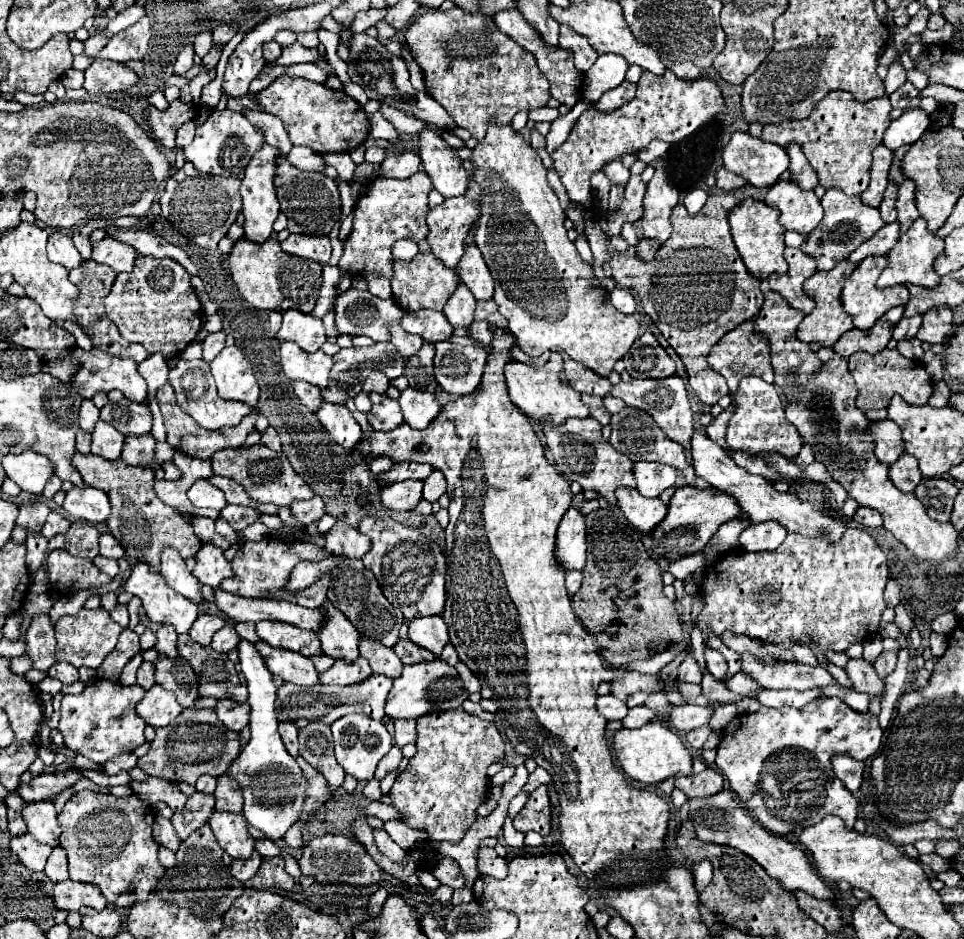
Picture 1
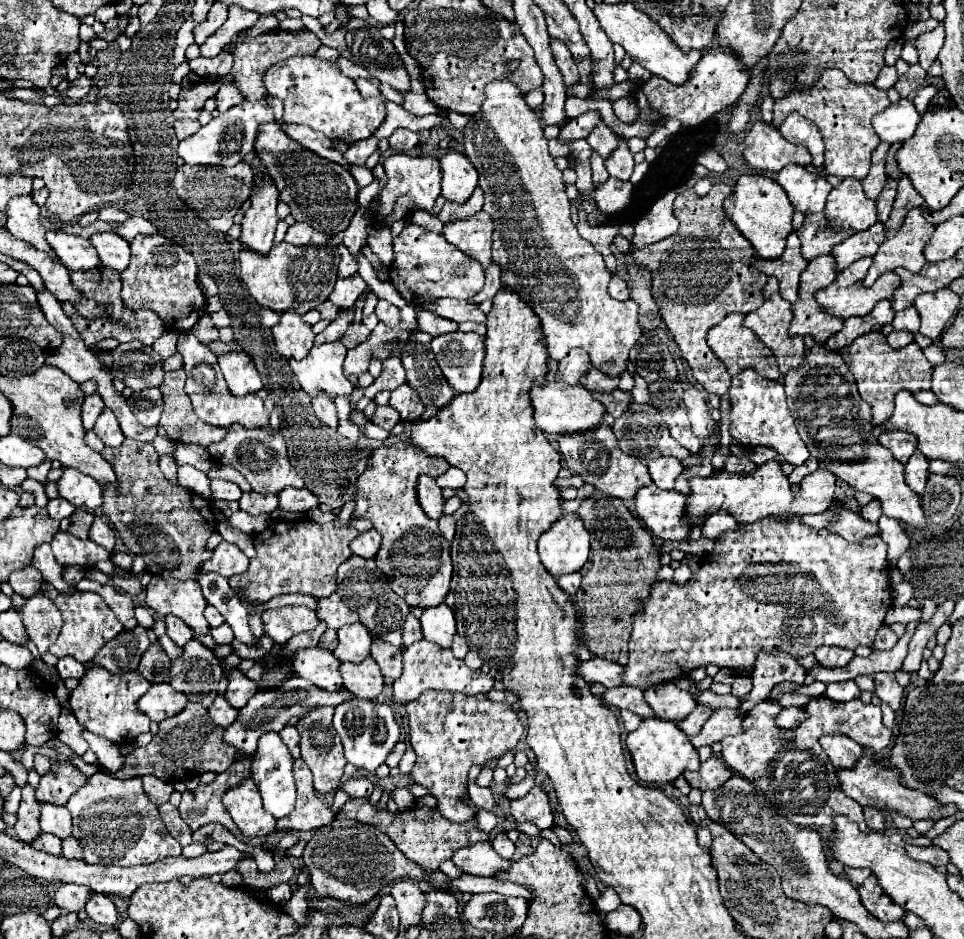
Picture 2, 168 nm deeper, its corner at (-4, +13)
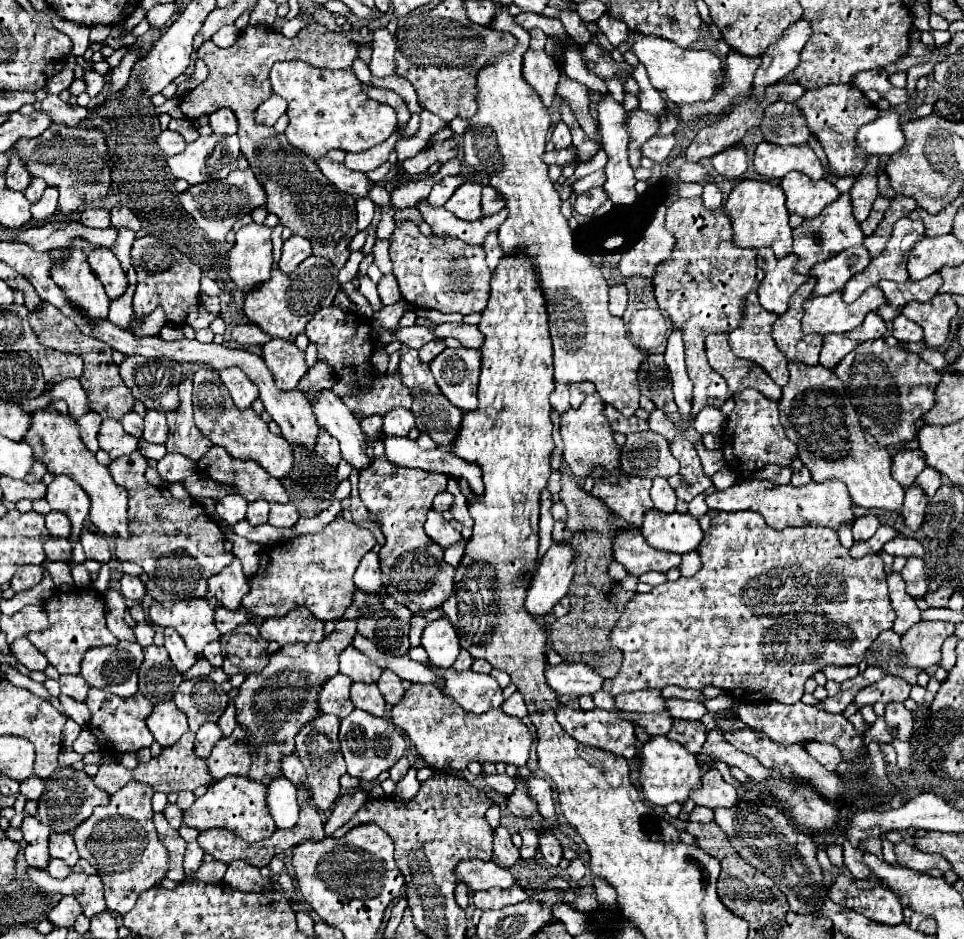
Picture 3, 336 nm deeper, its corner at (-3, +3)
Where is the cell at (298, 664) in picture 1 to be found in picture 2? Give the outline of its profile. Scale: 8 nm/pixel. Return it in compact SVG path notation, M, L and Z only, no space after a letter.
M307 648L293 654L291 668L297 676L307 678L311 684L323 690L337 690L339 686L343 686L337 662L339 660L329 650Z

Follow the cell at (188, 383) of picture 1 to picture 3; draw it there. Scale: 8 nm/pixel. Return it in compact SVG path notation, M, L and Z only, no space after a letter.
M200 368L196 370L192 380L194 380L194 424L212 444L228 450L232 458L254 460L258 466L264 466L264 470L268 470L268 474L278 480L294 476L292 474L294 458L288 442L272 434L268 430L268 424L254 410L238 410L216 370Z

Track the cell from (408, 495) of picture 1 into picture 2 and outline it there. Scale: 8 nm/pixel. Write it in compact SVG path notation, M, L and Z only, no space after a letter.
M419 476L417 480L417 500L423 508L423 512L429 516L429 518L435 518L439 520L439 516L443 514L443 504L445 504L445 498L441 496L441 488L435 484L435 480L431 476Z

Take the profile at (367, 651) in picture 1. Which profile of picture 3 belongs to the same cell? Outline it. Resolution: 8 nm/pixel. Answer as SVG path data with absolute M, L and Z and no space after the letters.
M384 670L384 672L382 672L382 678L380 678L380 682L378 682L378 688L380 688L384 700L386 700L390 706L394 706L396 702L400 702L402 696L404 696L404 686L402 686L400 678L398 678L394 672L390 672L390 670Z

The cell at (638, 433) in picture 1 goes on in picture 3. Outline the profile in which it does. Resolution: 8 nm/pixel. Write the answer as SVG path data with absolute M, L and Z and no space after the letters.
M636 432L626 436L626 444L620 456L620 470L626 476L640 478L670 478L678 474L678 462L670 452L670 444L660 434Z

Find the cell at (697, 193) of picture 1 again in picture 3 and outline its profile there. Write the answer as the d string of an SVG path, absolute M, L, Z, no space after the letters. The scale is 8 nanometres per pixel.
M706 182L704 184L702 202L704 202L704 208L710 210L710 212L720 212L724 208L724 204L722 204L722 192L720 192L720 188L714 182Z

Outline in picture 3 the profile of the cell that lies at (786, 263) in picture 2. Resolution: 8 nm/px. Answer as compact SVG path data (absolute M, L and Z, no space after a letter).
M760 248L756 252L756 262L766 270L766 276L758 288L762 308L774 314L784 314L784 310L788 310L790 296L808 280L808 276L794 272L794 254L776 258L770 248Z

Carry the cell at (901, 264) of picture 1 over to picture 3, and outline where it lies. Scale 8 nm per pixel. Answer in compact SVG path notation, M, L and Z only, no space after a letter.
M900 218L894 228L888 244L884 246L882 254L878 258L872 258L870 264L854 274L848 284L842 290L842 300L846 304L854 302L870 284L878 284L880 280L892 280L892 282L906 282L908 280L908 254L912 252L912 246L924 238L924 226L918 220Z

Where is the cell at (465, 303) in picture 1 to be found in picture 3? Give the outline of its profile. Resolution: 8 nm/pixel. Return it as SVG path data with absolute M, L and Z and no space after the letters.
M440 324L432 330L436 336L452 336L456 338L464 348L480 350L484 342L484 334L478 330L478 326L468 326L468 324Z

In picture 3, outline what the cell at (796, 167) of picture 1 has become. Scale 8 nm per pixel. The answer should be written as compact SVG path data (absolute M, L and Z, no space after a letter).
M778 100L764 110L764 120L760 124L764 140L770 144L804 144L810 136L806 118L796 104Z

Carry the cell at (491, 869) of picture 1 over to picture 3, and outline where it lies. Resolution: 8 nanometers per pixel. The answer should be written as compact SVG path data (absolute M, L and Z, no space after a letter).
M504 826L494 830L494 856L506 868L512 868L520 860L518 848L512 844L510 832Z

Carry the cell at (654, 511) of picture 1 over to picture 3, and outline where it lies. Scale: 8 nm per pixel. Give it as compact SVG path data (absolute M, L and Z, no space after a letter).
M650 510L644 516L642 534L654 548L672 554L694 552L704 538L694 516L678 512L660 514L658 510Z

